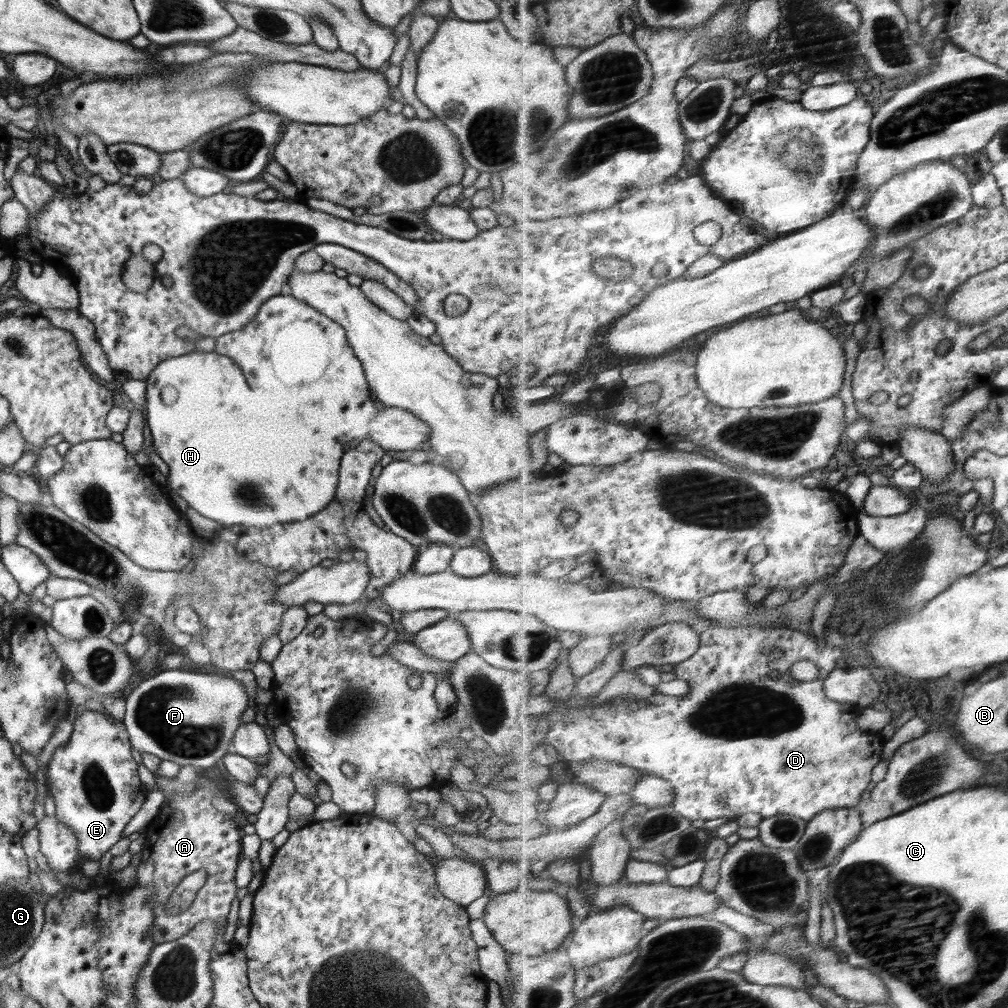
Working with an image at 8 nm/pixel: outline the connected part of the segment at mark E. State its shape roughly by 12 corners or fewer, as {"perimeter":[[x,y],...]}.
{"perimeter":[[76,717],[45,778],[78,854],[100,861],[148,790],[123,722]]}

